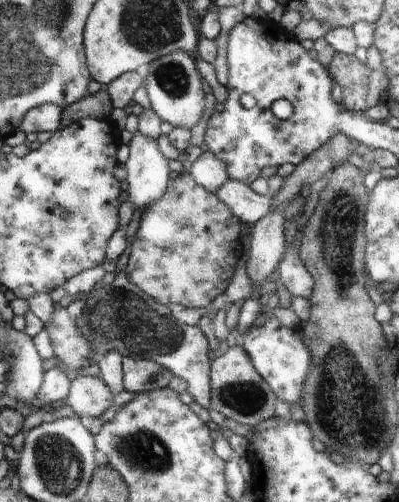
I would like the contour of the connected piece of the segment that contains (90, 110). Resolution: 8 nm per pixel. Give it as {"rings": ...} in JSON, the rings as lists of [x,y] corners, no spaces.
{"rings":[[[102,86],[96,93],[87,93],[80,102],[63,108],[60,128],[80,122],[82,117],[108,120],[110,113],[112,113],[112,103],[108,91]]]}

